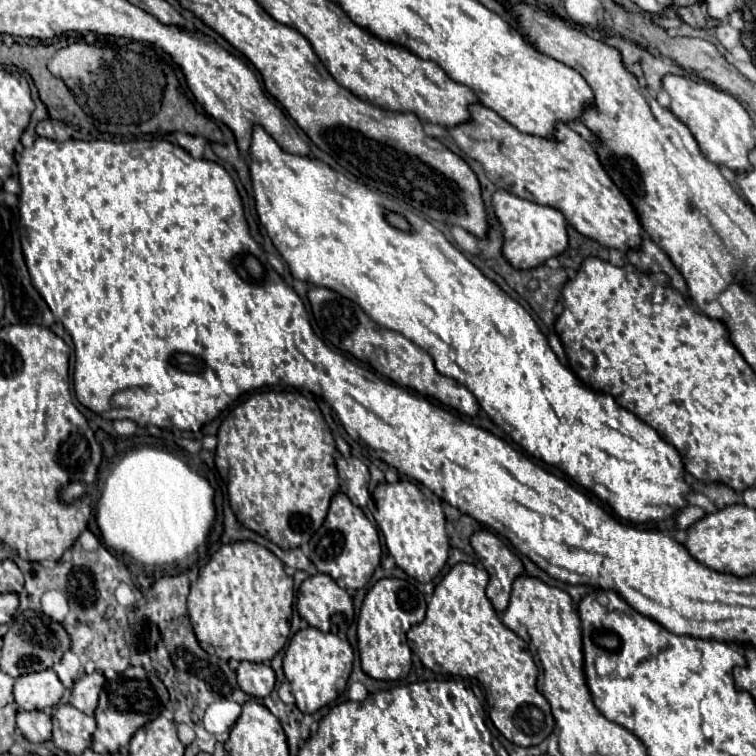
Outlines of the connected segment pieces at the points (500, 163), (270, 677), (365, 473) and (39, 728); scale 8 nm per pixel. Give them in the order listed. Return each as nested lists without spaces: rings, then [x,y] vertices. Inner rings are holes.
[[[471,105],[469,111],[473,121],[453,127],[449,133],[465,155],[483,165],[487,177],[499,189],[561,211],[571,227],[605,249],[629,253],[631,249],[641,247],[643,229],[633,205],[613,179],[609,179],[593,145],[581,139],[581,135],[565,125],[557,125],[555,141],[551,141],[517,131],[489,107]]]
[[[241,661],[237,667],[237,683],[253,697],[267,697],[275,687],[275,673],[267,663]]]
[[[337,457],[336,468],[341,479],[341,491],[351,497],[356,506],[363,508],[371,499],[368,490],[370,472],[356,457]]]
[[[19,711],[17,727],[33,743],[51,739],[51,717],[43,711]]]

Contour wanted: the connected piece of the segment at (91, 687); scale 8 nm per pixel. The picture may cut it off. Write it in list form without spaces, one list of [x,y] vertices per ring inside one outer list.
[[[95,671],[91,675],[83,675],[81,679],[77,679],[73,685],[71,705],[77,707],[79,711],[87,713],[87,715],[93,715],[103,683],[105,683],[105,677],[99,671]]]

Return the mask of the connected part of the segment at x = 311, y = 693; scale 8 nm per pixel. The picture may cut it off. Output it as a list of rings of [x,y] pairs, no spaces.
[[[307,627],[303,631],[297,631],[289,641],[283,659],[283,671],[287,681],[291,683],[295,705],[303,713],[315,713],[321,707],[335,701],[347,687],[351,667],[353,667],[353,649],[349,641],[343,641],[333,633],[323,633],[317,627]]]

